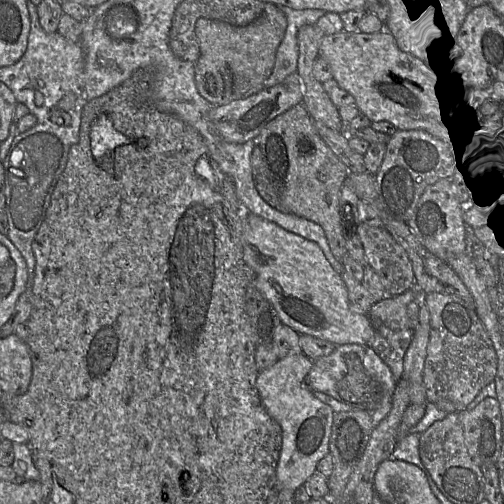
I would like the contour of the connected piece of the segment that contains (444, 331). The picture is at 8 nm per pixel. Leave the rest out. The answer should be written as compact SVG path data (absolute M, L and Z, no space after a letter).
M429 293L423 302L430 314L429 342L423 370L427 402L436 404L446 399L453 403L456 412L464 411L477 394L494 381L498 359L493 343L476 314L475 306L469 306L460 297Z

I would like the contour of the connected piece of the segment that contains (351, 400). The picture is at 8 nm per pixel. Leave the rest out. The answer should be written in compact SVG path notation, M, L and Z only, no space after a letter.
M361 344L338 345L329 355L312 360L306 383L312 391L325 393L352 409L369 412L391 403L396 386L389 367L370 346Z

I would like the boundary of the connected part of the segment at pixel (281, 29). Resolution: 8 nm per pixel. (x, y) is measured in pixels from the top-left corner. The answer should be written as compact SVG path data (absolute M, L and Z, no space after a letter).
M265 3L262 14L251 24L237 27L226 22L199 18L194 27L200 56L195 63L195 85L198 93L214 106L245 99L265 88L277 49L284 38L287 19L280 7Z

